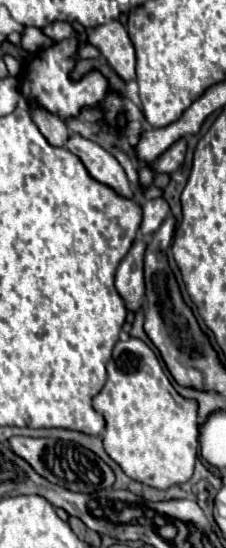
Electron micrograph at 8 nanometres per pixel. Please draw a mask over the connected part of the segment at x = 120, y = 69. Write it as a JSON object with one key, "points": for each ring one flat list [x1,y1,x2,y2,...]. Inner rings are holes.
{"points":[[110,20,108,24,102,24,94,28,88,34,88,42,100,50,104,60,110,64,110,68,124,78,126,82,136,78,134,66,136,66,136,56,134,56,134,46,128,38,126,28,118,20]]}

